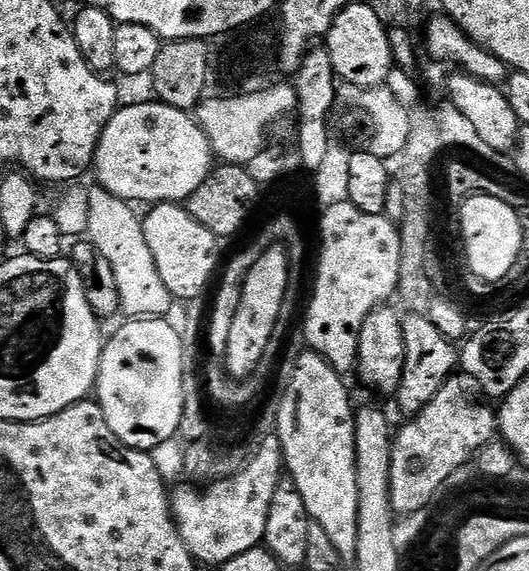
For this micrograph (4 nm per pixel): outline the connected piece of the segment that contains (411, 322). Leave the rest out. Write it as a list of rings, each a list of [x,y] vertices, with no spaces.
[[[407,312],[402,317],[404,331],[404,371],[396,390],[398,409],[403,418],[415,417],[432,401],[447,377],[455,372],[460,361],[460,353],[455,342],[450,341],[430,322],[429,316]]]

